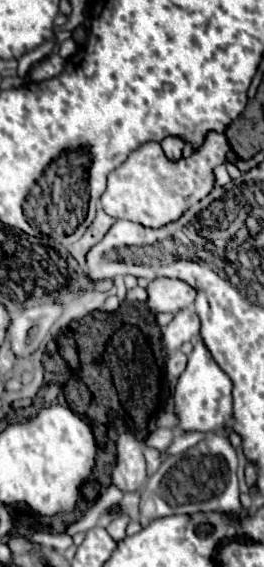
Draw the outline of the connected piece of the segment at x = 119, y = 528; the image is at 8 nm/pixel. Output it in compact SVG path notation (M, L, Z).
M123 515L123 517L115 519L115 521L113 521L113 523L107 527L109 535L111 535L115 541L125 539L125 527L127 527L127 523L129 523L129 517L127 517L127 515Z

